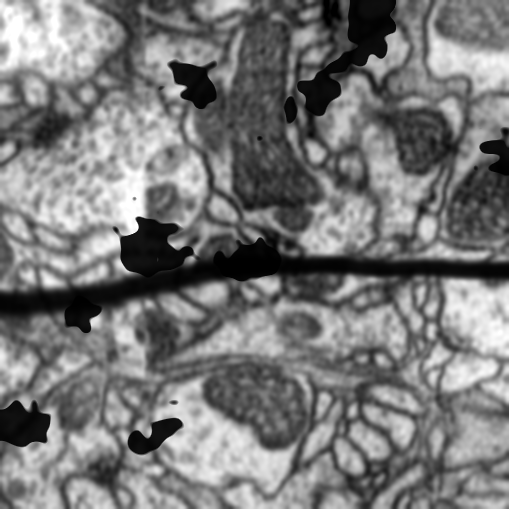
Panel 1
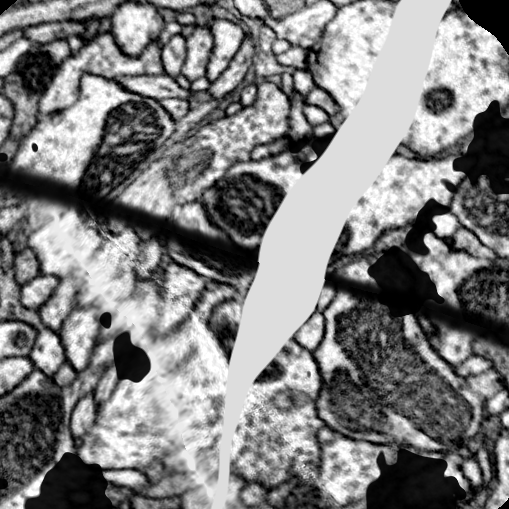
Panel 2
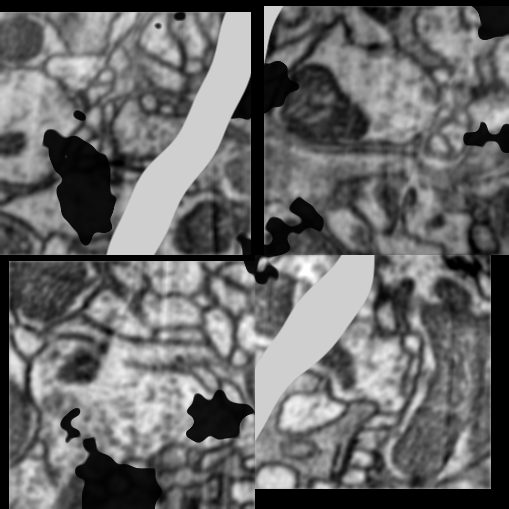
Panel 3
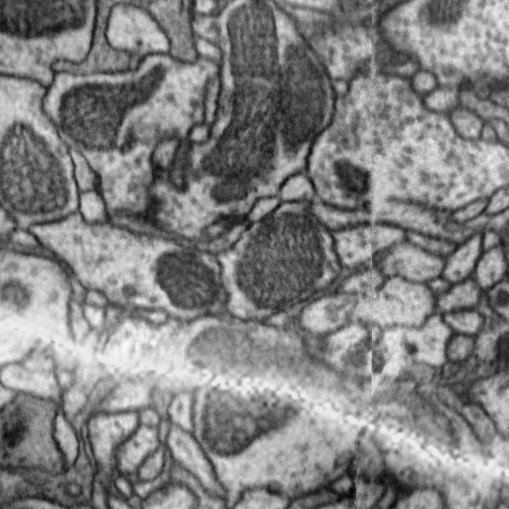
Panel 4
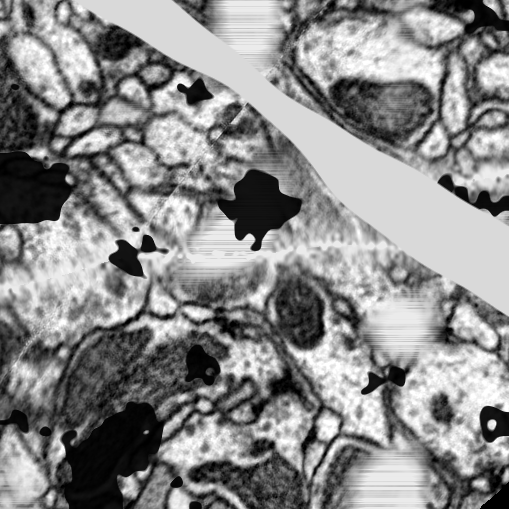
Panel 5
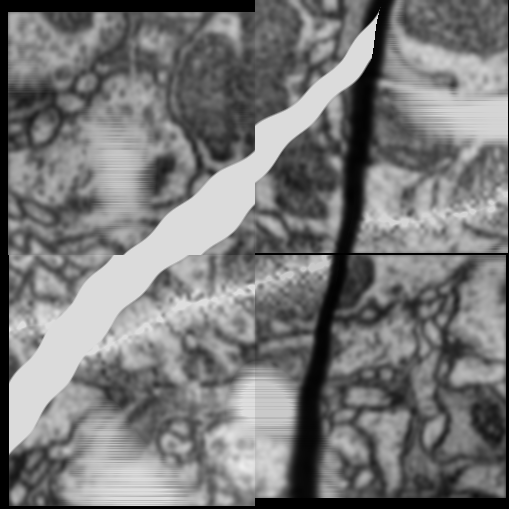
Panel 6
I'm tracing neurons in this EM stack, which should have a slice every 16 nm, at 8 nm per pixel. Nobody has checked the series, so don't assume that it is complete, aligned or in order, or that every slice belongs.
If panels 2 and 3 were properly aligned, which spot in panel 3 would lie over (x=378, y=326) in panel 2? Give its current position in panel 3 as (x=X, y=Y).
(x=456, y=343)

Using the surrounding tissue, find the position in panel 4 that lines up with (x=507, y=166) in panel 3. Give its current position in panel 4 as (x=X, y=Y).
(x=459, y=426)

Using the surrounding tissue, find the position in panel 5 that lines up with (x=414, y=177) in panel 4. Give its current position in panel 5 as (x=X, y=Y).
(x=83, y=235)

